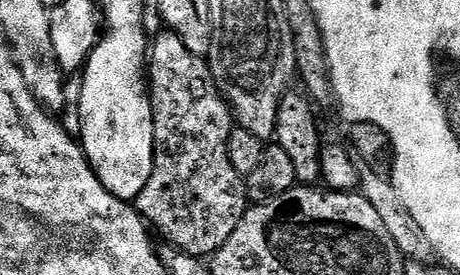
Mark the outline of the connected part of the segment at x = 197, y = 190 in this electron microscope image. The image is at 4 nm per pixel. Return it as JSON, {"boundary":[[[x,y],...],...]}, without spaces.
{"boundary":[[[162,31],[155,41],[153,38],[148,53],[148,88],[154,112],[154,166],[144,191],[132,204],[147,226],[158,228],[173,248],[193,257],[213,258],[214,252],[228,243],[232,231],[240,227],[248,208],[247,182],[232,167],[228,155],[228,143],[236,127],[230,102],[219,92],[207,58],[188,52],[182,40],[169,31]]]}

